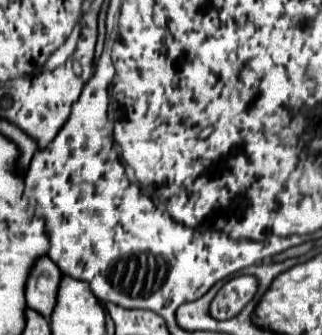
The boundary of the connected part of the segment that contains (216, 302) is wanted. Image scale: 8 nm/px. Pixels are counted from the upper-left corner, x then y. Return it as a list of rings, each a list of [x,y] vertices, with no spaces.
[[[241,275],[227,281],[211,303],[211,315],[215,319],[235,317],[257,293],[257,279],[253,275]]]

